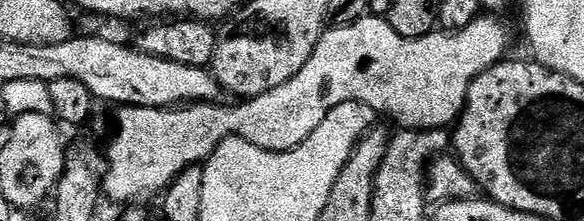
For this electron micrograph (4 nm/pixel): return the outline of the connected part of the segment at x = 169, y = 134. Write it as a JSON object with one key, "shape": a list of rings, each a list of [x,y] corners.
{"shape":[[[368,16],[348,26],[331,26],[330,28],[324,29],[323,35],[319,38],[317,48],[313,48],[313,56],[309,56],[305,68],[301,68],[301,72],[297,72],[297,76],[293,76],[293,80],[285,80],[285,84],[281,84],[277,88],[273,88],[256,98],[239,100],[236,106],[222,106],[222,101],[219,100],[213,102],[193,102],[176,107],[124,106],[118,111],[120,113],[119,127],[116,128],[115,135],[111,138],[111,147],[108,145],[105,150],[107,156],[107,175],[103,180],[103,194],[106,197],[111,197],[115,202],[123,202],[122,204],[134,203],[136,200],[149,197],[150,194],[156,194],[156,196],[162,195],[167,187],[170,186],[171,181],[180,172],[187,170],[190,166],[206,163],[207,159],[211,157],[211,153],[229,137],[244,138],[245,140],[249,140],[249,144],[257,144],[257,148],[265,148],[269,152],[292,150],[300,146],[305,140],[309,140],[309,136],[313,136],[313,132],[317,132],[317,128],[321,128],[321,120],[325,120],[325,116],[329,116],[329,112],[333,112],[333,108],[337,108],[341,104],[349,104],[350,102],[364,102],[366,106],[371,106],[380,115],[392,114],[393,117],[399,120],[400,123],[398,125],[408,130],[442,130],[450,127],[458,119],[459,115],[462,114],[467,103],[467,97],[469,96],[469,88],[477,80],[477,76],[481,76],[481,72],[493,68],[498,62],[502,62],[508,57],[507,45],[510,44],[511,38],[507,35],[506,24],[498,22],[495,18],[498,17],[480,16],[474,18],[470,24],[460,30],[432,32],[420,38],[406,38],[403,34],[398,34],[387,23],[386,17]]]}

